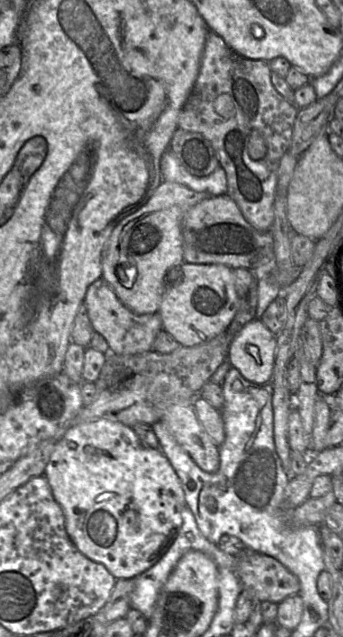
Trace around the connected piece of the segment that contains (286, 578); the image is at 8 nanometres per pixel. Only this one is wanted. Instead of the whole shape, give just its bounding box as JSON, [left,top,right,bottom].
[235,547,299,604]

